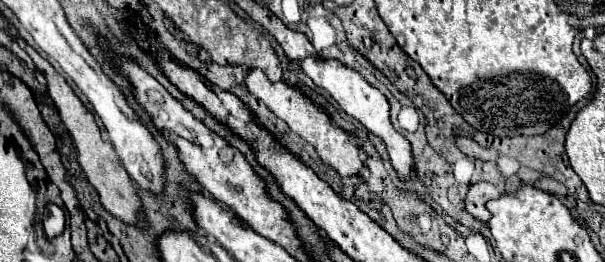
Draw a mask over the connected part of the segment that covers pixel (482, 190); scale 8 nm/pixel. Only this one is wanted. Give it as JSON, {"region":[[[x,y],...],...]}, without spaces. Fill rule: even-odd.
{"region":[[[477,182],[477,184],[471,184],[469,186],[469,192],[467,192],[467,198],[465,198],[465,206],[467,206],[467,212],[473,214],[479,222],[487,222],[491,218],[489,210],[485,208],[485,204],[491,200],[491,198],[497,198],[501,192],[495,184],[491,182]]]}

